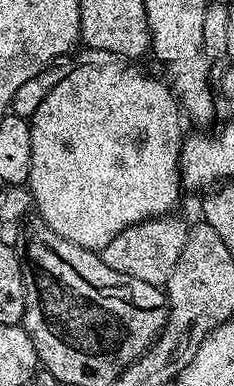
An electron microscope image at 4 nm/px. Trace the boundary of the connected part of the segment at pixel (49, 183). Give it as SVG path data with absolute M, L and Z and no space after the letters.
M88 49L82 50L82 52L81 56L76 56L73 68L67 73L67 77L63 77L63 81L59 81L59 85L55 85L55 89L51 89L51 93L47 93L47 97L43 97L39 109L35 109L33 118L29 120L31 173L27 186L32 206L42 223L47 224L55 233L59 233L59 237L63 237L63 241L71 241L71 245L79 245L83 249L99 253L107 245L111 245L111 241L115 241L115 237L119 237L119 233L123 233L123 229L133 227L136 223L142 223L148 219L160 219L170 214L174 210L173 206L180 201L181 195L183 196L180 168L183 111L179 106L178 96L174 95L162 80L161 84L159 80L144 75L137 65L134 65L125 56Z

